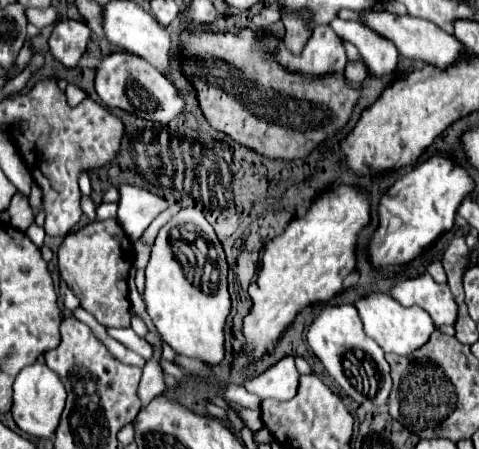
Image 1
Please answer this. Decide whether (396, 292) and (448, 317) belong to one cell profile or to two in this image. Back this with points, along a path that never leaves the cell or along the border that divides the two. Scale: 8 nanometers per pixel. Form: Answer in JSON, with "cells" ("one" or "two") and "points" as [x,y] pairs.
{"cells":"one","points":[[418,287]]}

